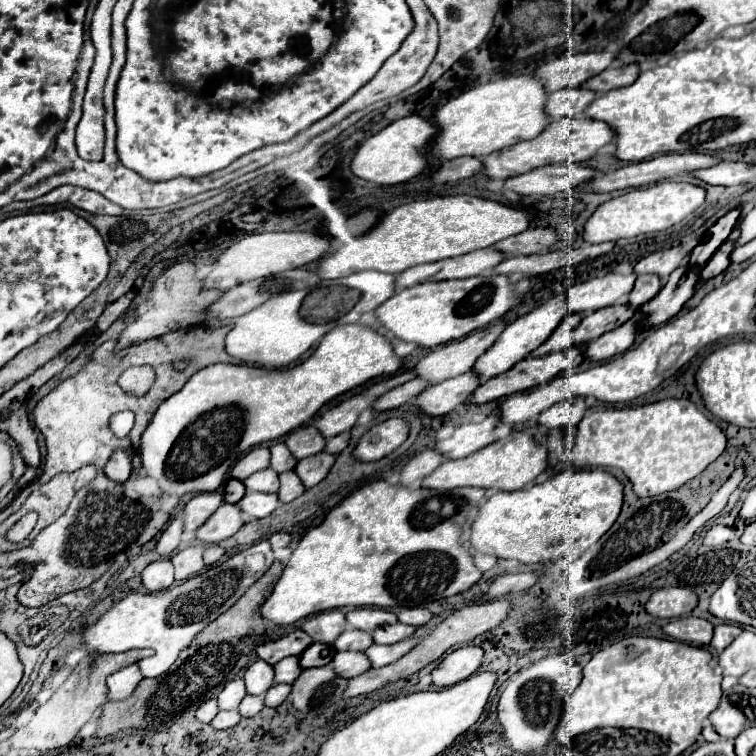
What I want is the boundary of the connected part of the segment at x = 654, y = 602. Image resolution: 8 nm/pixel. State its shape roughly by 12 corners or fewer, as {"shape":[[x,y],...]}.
{"shape":[[663,587],[645,609],[673,619],[691,613],[699,597],[687,587]]}

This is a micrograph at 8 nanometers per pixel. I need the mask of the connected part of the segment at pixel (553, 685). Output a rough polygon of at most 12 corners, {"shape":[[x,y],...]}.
{"shape":[[571,653],[515,673],[497,715],[511,751],[541,755],[581,681]]}

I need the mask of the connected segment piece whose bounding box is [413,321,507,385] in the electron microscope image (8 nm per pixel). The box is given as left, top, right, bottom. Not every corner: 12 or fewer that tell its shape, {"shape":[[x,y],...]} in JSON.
{"shape":[[497,321],[437,347],[413,371],[435,385],[473,369],[507,327]]}

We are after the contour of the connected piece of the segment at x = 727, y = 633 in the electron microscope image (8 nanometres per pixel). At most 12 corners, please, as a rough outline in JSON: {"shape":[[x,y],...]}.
{"shape":[[739,625],[715,627],[711,647],[721,653],[741,635]]}

